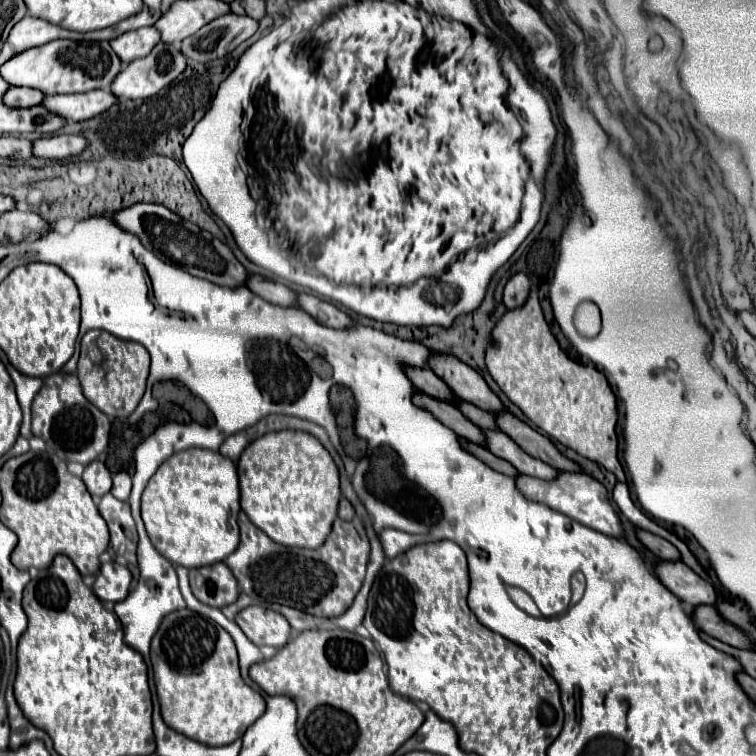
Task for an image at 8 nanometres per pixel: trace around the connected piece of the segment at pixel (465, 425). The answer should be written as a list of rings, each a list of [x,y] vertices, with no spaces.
[[[426,394],[414,396],[414,404],[420,404],[422,408],[430,410],[440,422],[444,422],[448,428],[452,428],[458,436],[462,436],[462,438],[466,438],[468,442],[474,442],[474,444],[486,448],[486,444],[484,444],[486,438],[484,438],[480,426],[472,424],[464,414],[458,412],[456,406],[446,404],[446,402],[440,402],[440,400],[434,400],[434,398],[426,396]]]

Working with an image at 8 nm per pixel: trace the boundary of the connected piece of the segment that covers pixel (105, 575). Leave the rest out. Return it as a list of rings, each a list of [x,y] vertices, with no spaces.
[[[108,562],[100,566],[100,574],[94,582],[94,594],[104,602],[122,602],[128,596],[132,574],[126,566],[118,562]]]

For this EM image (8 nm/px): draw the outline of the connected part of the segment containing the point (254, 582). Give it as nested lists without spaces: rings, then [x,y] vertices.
[[[244,512],[238,518],[240,524],[240,546],[226,558],[226,564],[234,572],[240,590],[254,600],[278,602],[314,616],[334,618],[344,614],[358,590],[362,588],[366,566],[370,558],[370,540],[362,520],[350,522],[336,520],[328,540],[316,548],[288,548],[270,540],[260,528],[256,528]]]

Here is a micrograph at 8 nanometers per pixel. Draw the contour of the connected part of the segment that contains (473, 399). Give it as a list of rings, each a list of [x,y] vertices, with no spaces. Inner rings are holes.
[[[436,354],[430,358],[430,362],[432,372],[442,378],[464,402],[470,402],[492,414],[500,414],[506,410],[502,400],[486,384],[486,380],[468,364],[448,354]]]

